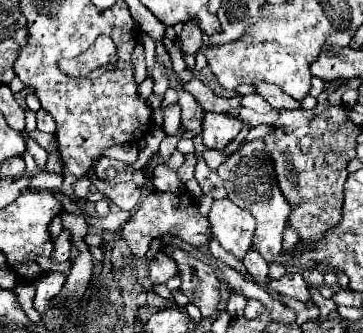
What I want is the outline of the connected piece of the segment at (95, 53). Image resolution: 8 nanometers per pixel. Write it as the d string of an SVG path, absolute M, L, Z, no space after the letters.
M100 35L94 45L80 55L80 59L62 59L60 69L68 71L70 75L90 75L96 67L116 63L116 47L108 35Z

